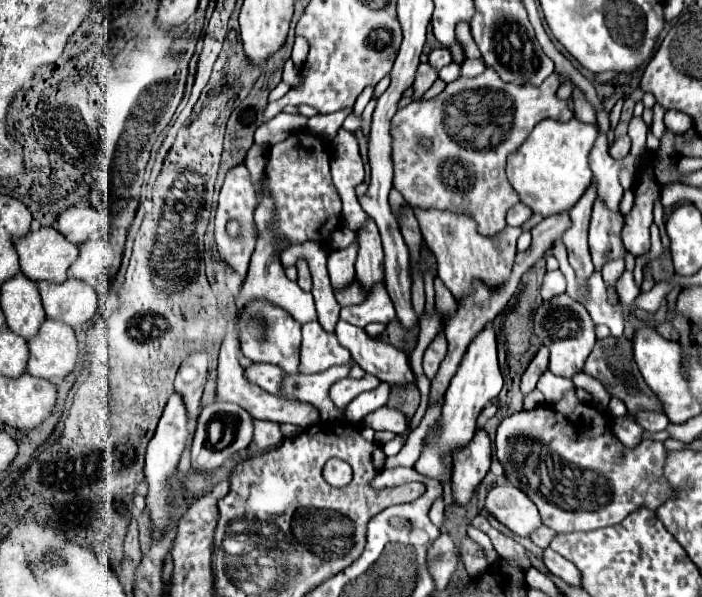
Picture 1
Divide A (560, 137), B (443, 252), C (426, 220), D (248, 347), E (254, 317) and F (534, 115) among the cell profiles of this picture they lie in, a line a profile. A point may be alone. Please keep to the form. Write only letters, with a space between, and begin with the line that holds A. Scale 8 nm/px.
A
B C
D E
F

